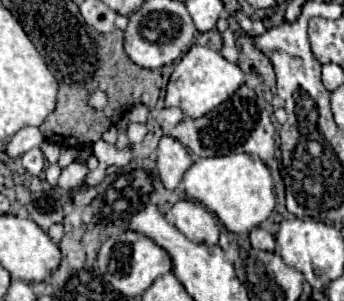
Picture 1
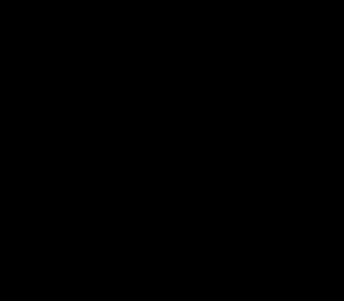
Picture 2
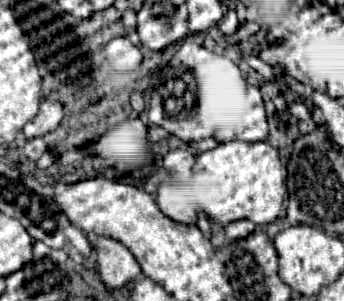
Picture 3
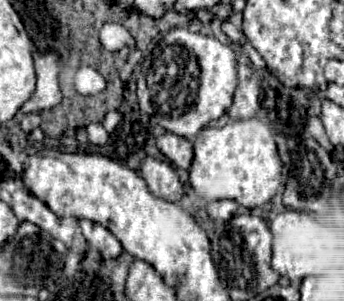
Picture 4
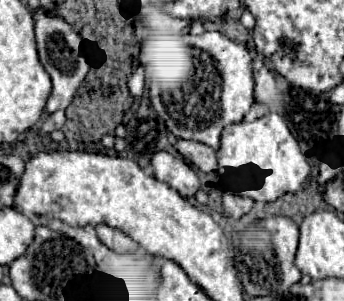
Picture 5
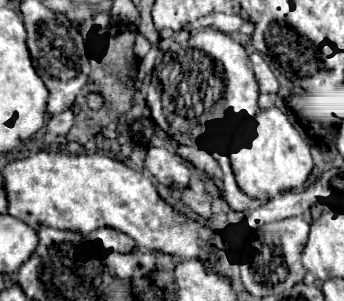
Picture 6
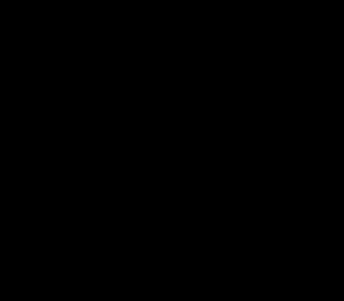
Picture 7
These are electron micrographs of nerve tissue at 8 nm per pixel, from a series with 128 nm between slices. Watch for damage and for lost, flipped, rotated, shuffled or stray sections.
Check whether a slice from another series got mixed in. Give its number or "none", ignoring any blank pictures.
none

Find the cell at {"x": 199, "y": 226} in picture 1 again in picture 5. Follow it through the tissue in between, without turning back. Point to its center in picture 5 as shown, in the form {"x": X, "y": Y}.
{"x": 175, "y": 172}

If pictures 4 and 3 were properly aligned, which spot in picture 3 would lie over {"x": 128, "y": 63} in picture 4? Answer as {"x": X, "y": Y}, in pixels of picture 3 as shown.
{"x": 137, "y": 76}

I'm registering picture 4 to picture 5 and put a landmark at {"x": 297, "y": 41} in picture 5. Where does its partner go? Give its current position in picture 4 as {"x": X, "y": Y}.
{"x": 284, "y": 40}

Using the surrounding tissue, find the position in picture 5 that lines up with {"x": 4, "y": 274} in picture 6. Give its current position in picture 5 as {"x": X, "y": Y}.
{"x": 0, "y": 262}

